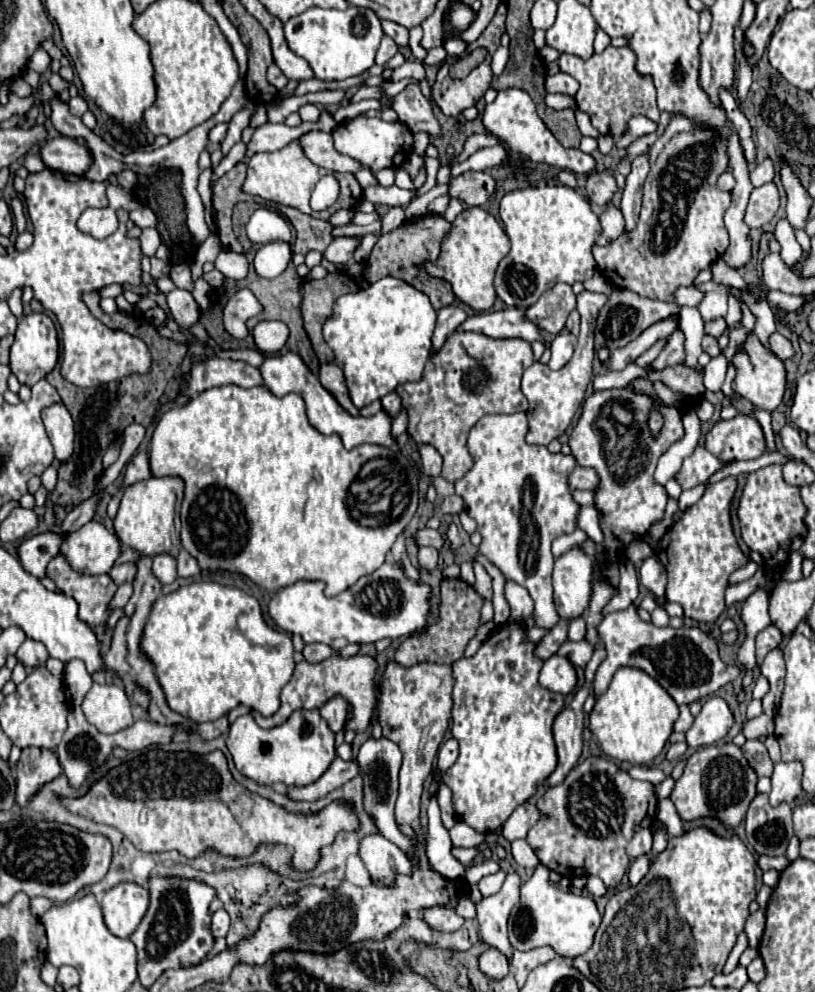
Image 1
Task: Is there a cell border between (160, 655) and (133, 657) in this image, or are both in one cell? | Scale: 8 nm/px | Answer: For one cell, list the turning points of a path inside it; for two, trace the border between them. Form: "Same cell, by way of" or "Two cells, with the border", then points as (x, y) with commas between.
Two cells, with the border (148, 617), (144, 626), (141, 645), (143, 651), (149, 656), (149, 659), (155, 666), (156, 676), (163, 688), (164, 695)

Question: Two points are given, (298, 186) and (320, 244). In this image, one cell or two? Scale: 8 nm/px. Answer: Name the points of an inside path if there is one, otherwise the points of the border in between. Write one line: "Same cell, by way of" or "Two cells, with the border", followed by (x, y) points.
Two cells, with the border (284, 208), (294, 207), (295, 209), (298, 209), (300, 212), (303, 212), (306, 215), (315, 215)

